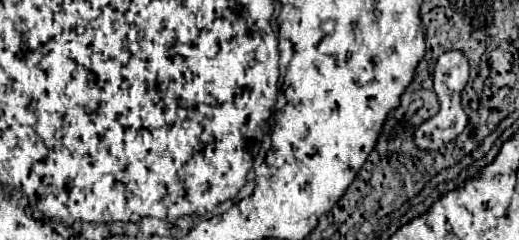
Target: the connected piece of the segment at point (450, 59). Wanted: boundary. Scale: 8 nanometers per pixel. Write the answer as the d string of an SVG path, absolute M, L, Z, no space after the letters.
M447 51L437 59L437 63L433 67L433 90L438 96L441 109L435 117L427 119L425 123L421 123L419 127L413 129L413 139L419 149L435 151L441 145L447 145L451 139L455 139L465 129L467 115L461 107L461 91L467 85L467 79L469 79L469 63L461 51Z

